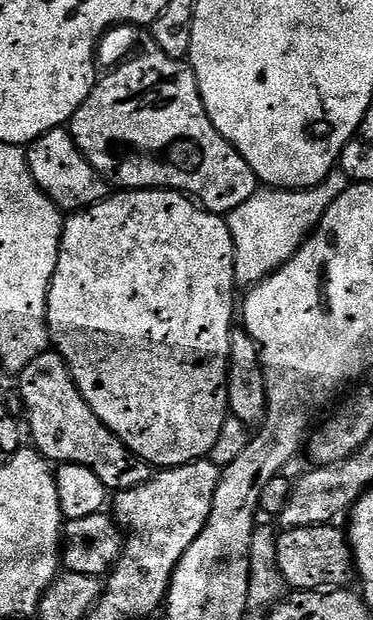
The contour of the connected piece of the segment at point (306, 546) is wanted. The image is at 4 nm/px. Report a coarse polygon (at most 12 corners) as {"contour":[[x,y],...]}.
{"contour":[[333,523],[284,528],[275,561],[293,591],[345,589],[349,536]]}

